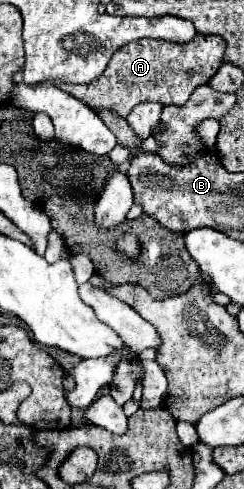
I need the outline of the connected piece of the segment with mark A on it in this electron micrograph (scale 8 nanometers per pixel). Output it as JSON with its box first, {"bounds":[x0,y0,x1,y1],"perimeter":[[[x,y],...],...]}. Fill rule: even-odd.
{"bounds":[48,33,225,117],"perimeter":[[[197,33],[187,43],[141,39],[137,43],[127,43],[117,53],[113,53],[107,69],[93,83],[65,84],[53,79],[48,82],[75,95],[91,109],[111,109],[117,115],[127,117],[135,105],[145,101],[161,101],[163,105],[185,105],[189,101],[189,95],[217,73],[223,63],[223,53],[225,41],[219,35]]]}

